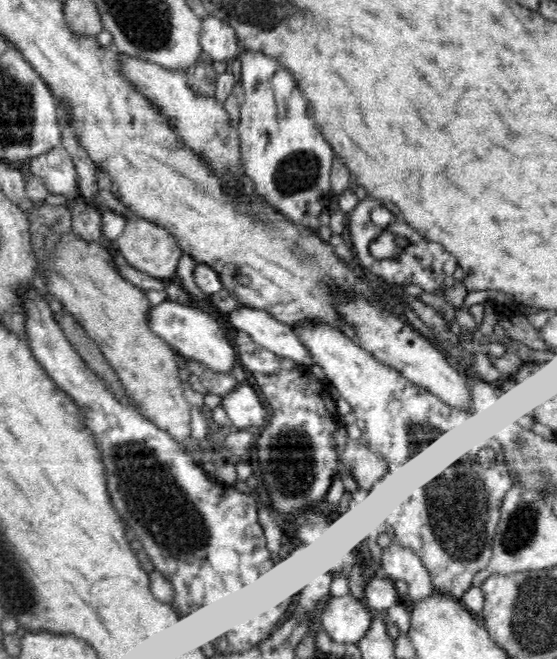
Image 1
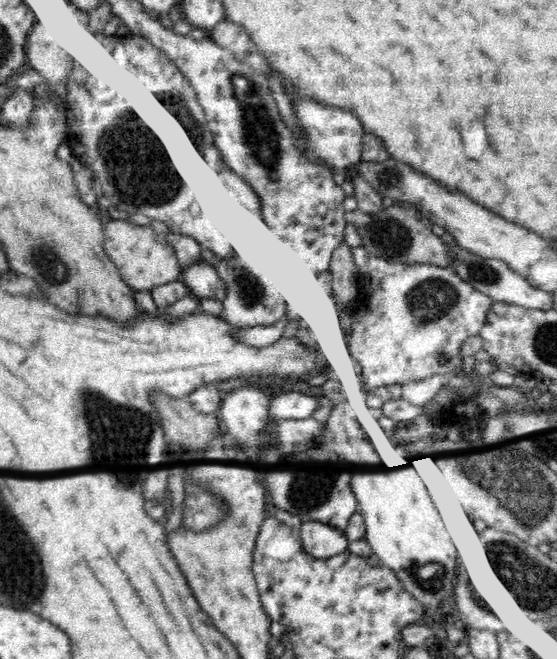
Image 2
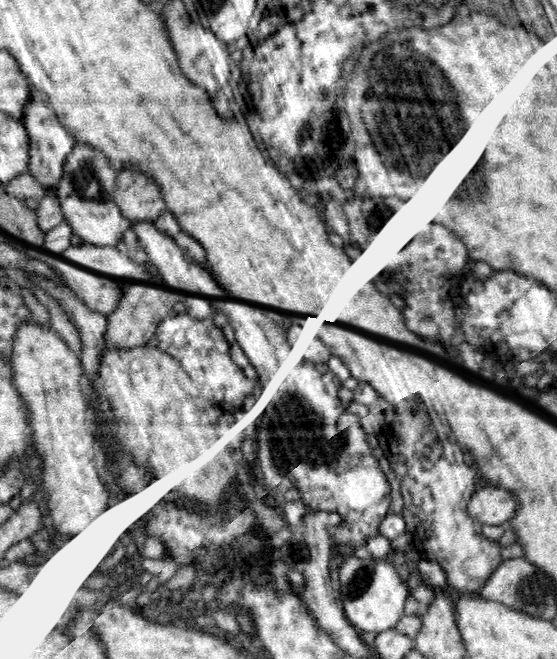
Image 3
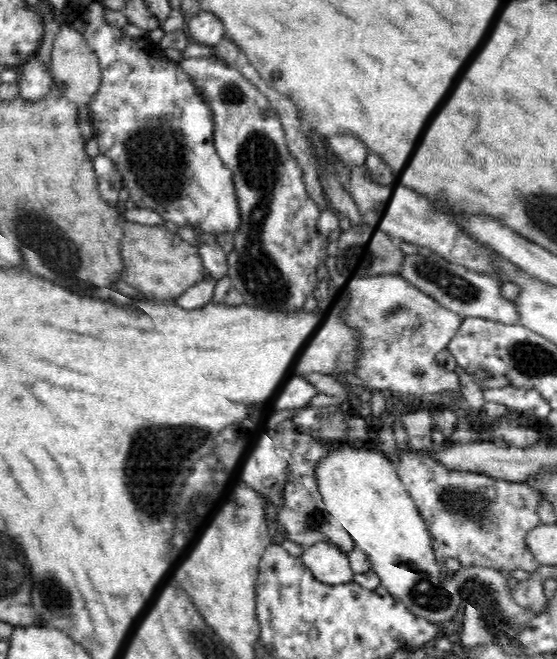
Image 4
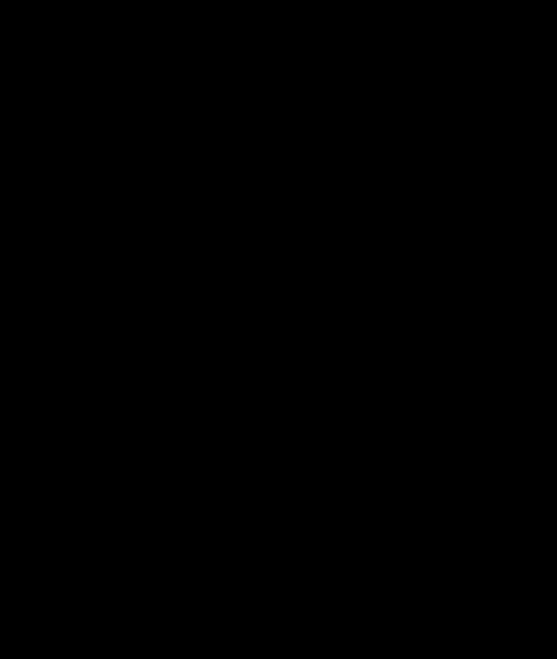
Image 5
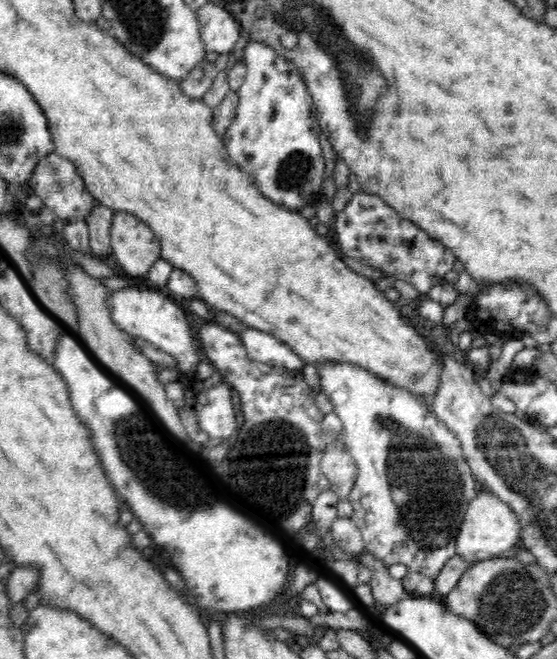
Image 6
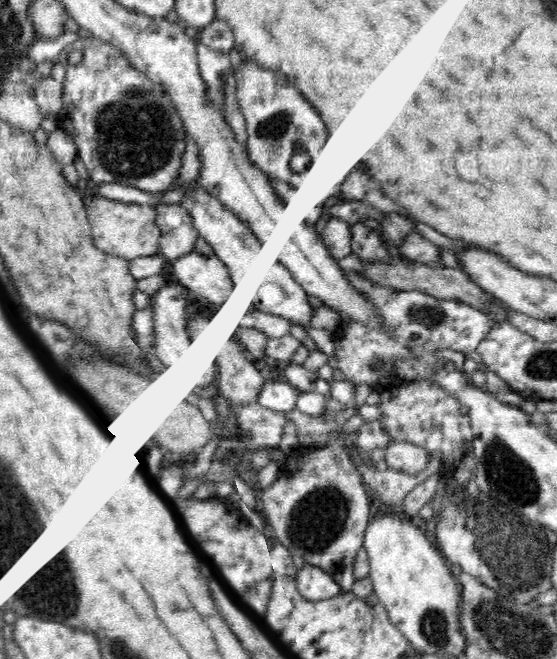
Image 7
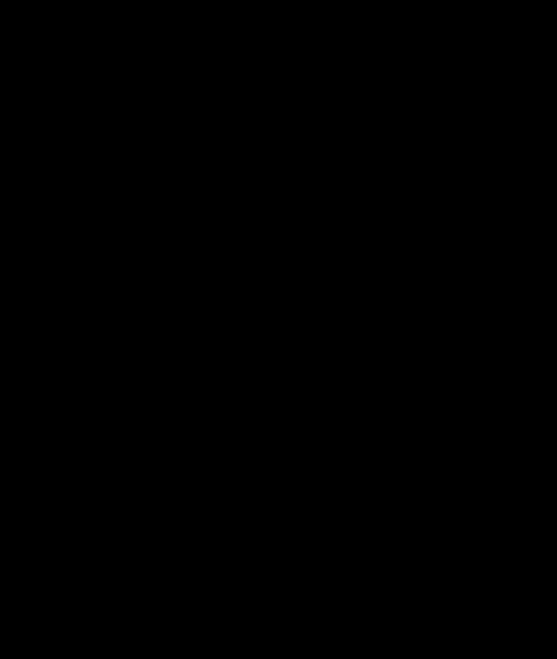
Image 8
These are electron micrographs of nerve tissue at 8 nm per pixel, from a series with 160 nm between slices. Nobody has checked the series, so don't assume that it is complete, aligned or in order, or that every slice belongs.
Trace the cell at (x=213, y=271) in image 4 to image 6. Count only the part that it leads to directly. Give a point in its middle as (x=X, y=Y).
(x=261, y=346)

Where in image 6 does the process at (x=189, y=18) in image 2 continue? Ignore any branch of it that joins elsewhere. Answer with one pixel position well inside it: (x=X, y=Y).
(x=220, y=32)

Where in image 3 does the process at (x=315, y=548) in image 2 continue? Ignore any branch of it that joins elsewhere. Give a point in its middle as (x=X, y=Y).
(x=374, y=597)

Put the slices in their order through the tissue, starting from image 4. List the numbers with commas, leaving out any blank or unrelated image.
4, 2, 7, 1, 6, 3

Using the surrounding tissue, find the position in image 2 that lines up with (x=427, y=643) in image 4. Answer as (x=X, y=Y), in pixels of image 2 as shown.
(x=419, y=605)

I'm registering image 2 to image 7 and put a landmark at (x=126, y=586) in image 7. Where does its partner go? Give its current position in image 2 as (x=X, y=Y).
(x=96, y=577)

